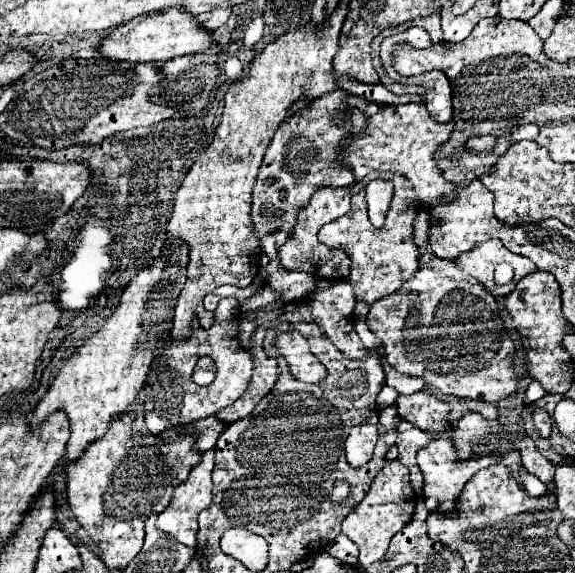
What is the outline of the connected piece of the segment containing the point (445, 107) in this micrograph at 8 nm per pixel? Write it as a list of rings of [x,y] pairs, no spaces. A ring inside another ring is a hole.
[[[433,70],[433,72],[427,72],[427,74],[413,76],[413,78],[403,78],[403,76],[397,76],[393,72],[391,78],[395,82],[401,82],[401,84],[419,84],[419,86],[423,86],[425,88],[423,98],[425,98],[426,108],[433,114],[435,120],[447,122],[447,120],[453,118],[453,92],[451,92],[449,78],[443,72]]]

